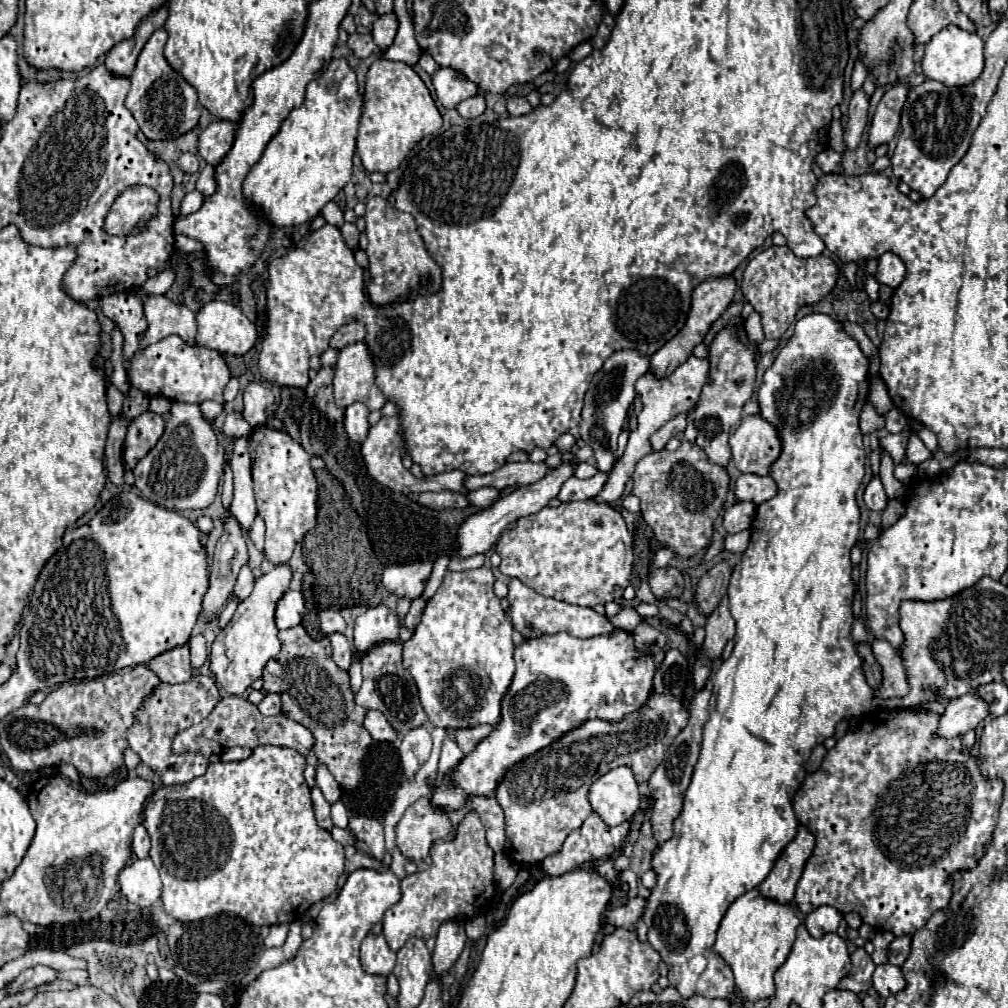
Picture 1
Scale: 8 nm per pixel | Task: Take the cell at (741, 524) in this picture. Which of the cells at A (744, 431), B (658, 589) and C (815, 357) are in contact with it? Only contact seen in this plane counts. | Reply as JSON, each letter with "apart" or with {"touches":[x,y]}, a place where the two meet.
{"A":"apart","B":"apart","C":{"touches":[754,517]}}

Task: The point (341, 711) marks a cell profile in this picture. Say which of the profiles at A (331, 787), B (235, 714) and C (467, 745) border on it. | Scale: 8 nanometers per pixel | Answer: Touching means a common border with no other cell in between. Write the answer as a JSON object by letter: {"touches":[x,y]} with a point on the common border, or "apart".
{"A":{"touches":[331,774]},"B":{"touches":[302,725]},"C":"apart"}

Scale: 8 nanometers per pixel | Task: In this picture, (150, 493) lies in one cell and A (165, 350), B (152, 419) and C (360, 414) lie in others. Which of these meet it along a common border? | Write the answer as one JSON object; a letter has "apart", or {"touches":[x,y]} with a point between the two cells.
{"A":{"touches":[186,402]},"B":{"touches":[152,448]},"C":"apart"}

